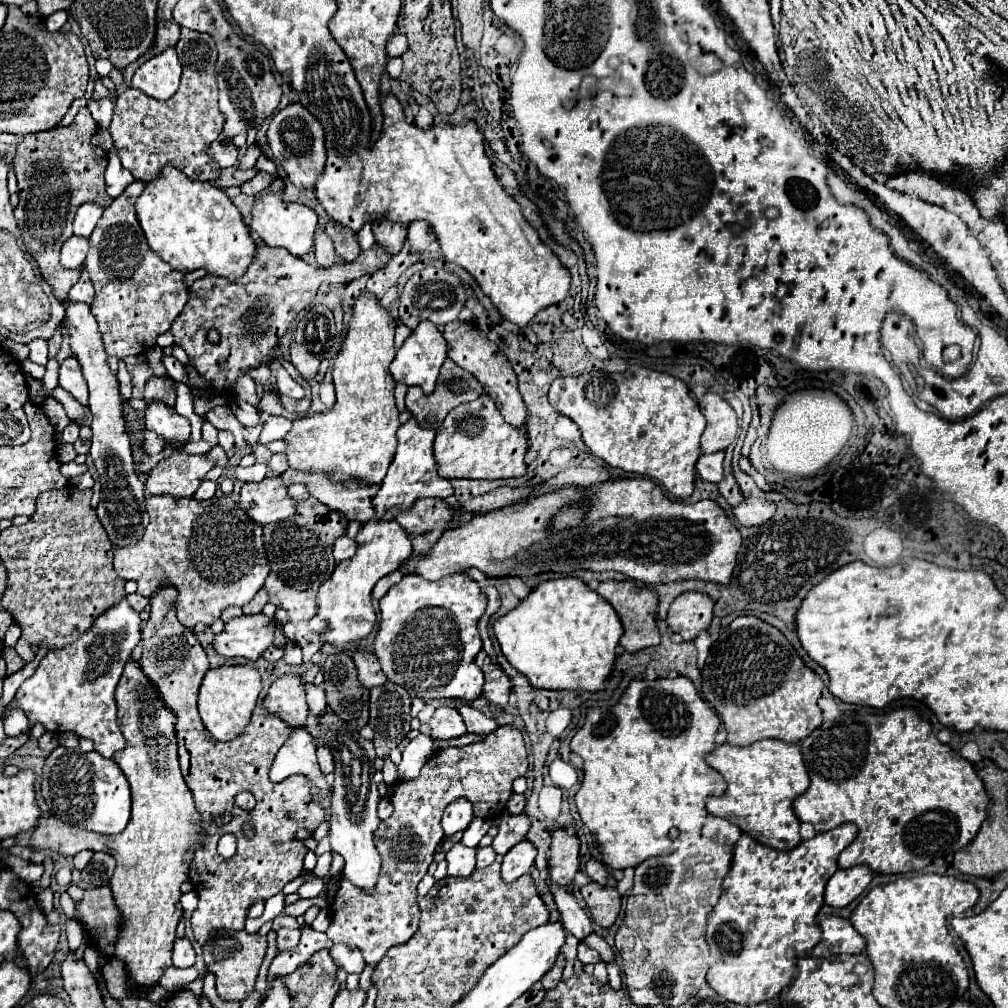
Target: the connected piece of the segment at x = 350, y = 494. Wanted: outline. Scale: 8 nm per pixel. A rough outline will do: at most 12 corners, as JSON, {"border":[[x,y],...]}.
{"border":[[287,469],[285,485],[305,483],[313,497],[349,521],[375,515],[379,485]]}

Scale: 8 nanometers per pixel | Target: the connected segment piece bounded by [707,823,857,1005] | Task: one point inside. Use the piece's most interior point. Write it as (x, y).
(766, 918)

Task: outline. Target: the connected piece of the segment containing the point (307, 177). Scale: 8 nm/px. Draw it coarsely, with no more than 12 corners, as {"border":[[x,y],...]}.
{"border":[[301,103],[271,119],[273,155],[297,187],[327,159],[321,121]]}

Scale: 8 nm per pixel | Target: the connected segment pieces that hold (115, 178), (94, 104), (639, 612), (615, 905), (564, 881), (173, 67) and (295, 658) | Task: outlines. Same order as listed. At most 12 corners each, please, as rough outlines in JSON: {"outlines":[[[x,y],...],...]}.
{"outlines":[[[115,149],[105,171],[107,193],[113,199],[135,181],[121,167]],[[91,99],[87,109],[101,129],[109,127],[113,101]],[[603,581],[597,593],[621,623],[633,653],[661,641],[659,595],[633,581]],[[591,881],[581,895],[597,925],[609,927],[621,911],[615,887]],[[557,829],[549,879],[569,885],[579,871],[579,839]],[[175,49],[143,63],[133,87],[167,101],[179,89]],[[287,641],[285,655],[287,665],[301,665],[301,647]]]}

